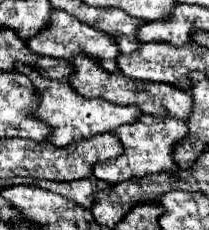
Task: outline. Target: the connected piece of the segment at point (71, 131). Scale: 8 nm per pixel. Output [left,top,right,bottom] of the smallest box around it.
[16,64,142,148]

